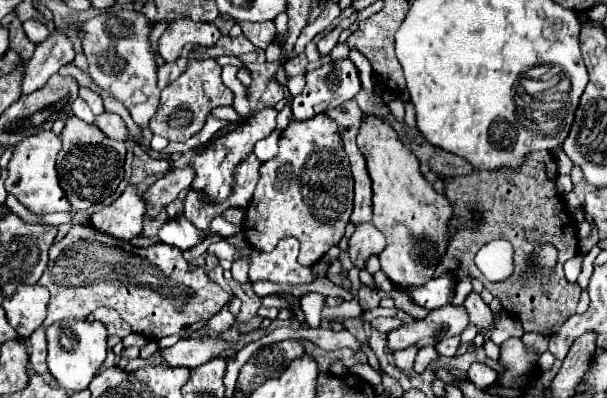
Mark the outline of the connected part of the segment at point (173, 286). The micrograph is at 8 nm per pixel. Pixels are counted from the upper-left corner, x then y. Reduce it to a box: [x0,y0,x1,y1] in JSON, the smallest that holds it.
[29,224,229,374]

